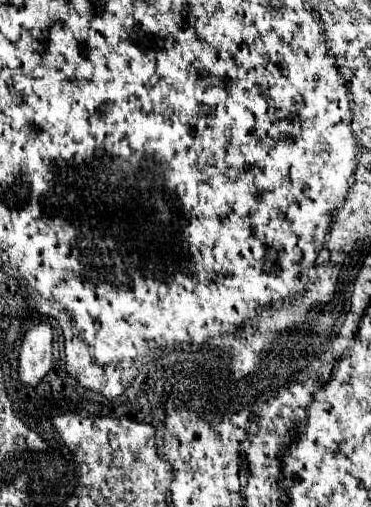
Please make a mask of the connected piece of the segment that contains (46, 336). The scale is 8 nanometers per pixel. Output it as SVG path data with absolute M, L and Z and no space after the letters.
M39 323L25 333L19 353L19 379L27 387L37 387L47 375L53 363L53 329L47 323Z

